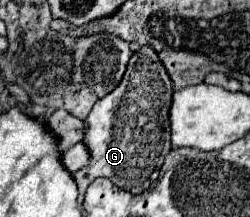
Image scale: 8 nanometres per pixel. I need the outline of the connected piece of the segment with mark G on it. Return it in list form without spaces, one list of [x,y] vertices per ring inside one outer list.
[[[138,49],[128,63],[122,83],[102,97],[86,119],[84,145],[88,147],[90,161],[86,169],[72,175],[80,189],[80,197],[96,177],[108,177],[116,187],[130,193],[142,193],[158,179],[164,157],[172,149],[168,123],[172,91],[172,81],[154,49]]]

